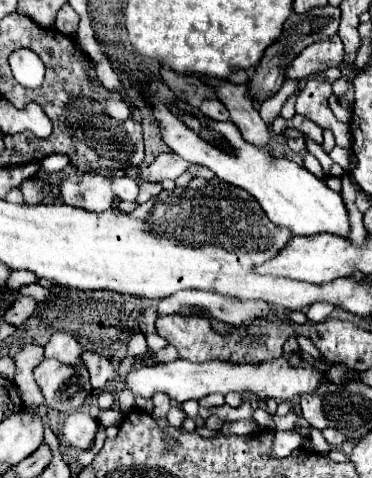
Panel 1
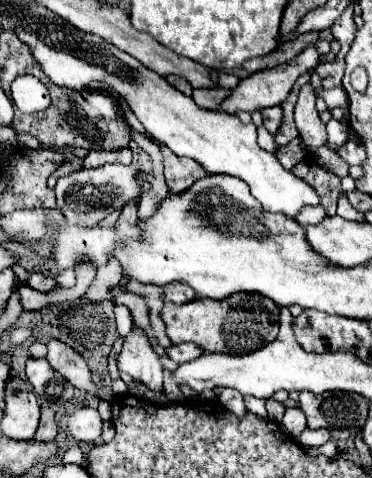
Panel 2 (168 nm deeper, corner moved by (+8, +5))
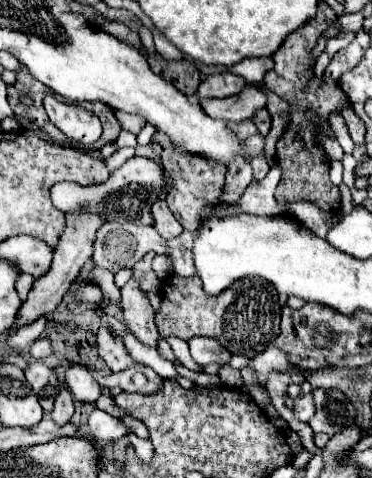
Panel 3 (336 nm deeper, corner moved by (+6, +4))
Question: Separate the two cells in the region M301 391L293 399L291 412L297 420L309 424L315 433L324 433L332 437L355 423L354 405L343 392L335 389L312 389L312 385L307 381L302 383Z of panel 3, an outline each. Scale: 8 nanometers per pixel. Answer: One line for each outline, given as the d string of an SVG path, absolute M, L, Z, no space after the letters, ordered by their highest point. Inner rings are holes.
M305 381L301 385L301 391L296 395L294 400L294 406L292 406L292 411L294 417L301 422L307 423L315 413L315 404L313 399L313 389L312 385Z
M313 389L315 413L307 422L315 433L337 435L355 423L355 408L348 397L335 389Z

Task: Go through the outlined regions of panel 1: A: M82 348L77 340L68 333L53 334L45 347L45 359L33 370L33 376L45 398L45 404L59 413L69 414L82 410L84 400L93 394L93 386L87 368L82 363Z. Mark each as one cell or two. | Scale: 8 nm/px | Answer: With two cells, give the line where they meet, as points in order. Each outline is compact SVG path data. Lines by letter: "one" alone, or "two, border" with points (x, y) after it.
A: two, border (45, 358), (55, 358), (71, 366), (83, 366)

